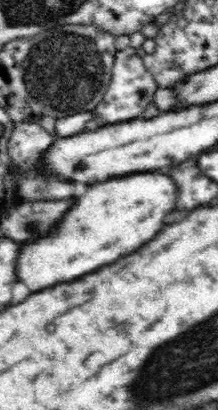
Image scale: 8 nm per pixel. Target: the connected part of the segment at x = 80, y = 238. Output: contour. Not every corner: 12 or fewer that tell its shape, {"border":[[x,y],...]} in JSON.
{"border":[[167,174],[91,184],[47,238],[23,242],[31,292],[153,240]]}

